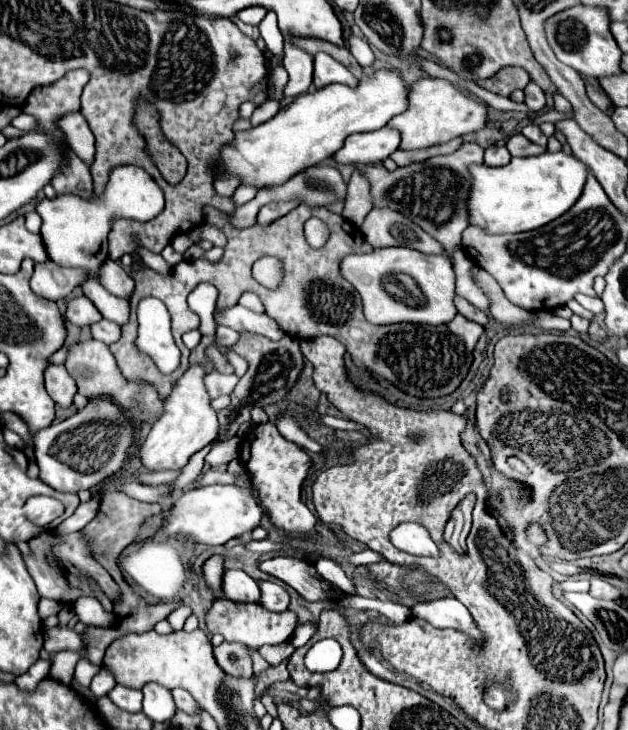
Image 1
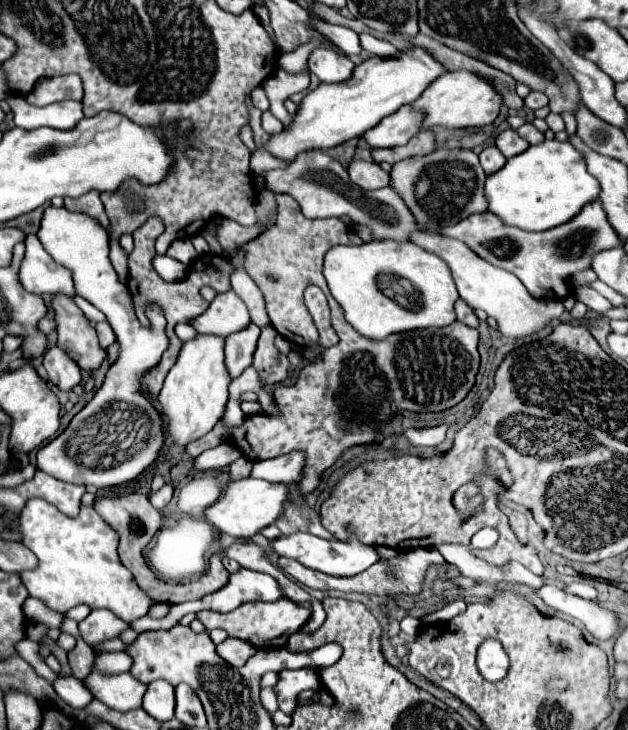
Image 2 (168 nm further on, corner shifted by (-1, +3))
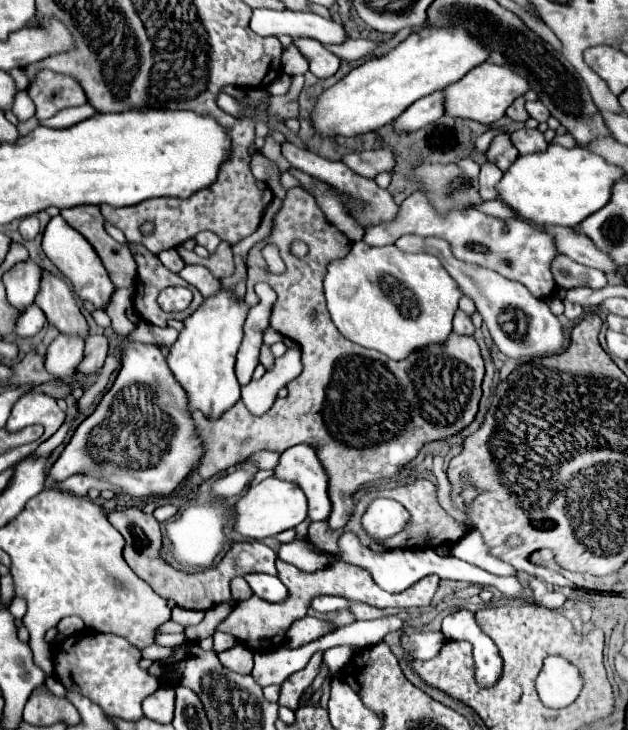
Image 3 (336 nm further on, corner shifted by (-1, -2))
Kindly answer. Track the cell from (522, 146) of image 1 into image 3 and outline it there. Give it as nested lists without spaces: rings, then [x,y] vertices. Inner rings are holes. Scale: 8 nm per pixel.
[[[496,135],[490,143],[490,149],[486,151],[486,161],[494,163],[500,171],[508,171],[510,165],[518,159],[518,149],[512,145],[508,135]]]

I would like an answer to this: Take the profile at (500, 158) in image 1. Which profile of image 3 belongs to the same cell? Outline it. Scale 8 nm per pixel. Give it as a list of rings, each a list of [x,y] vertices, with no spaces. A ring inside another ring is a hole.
[[[484,163],[482,165],[482,171],[480,171],[480,197],[490,201],[490,199],[496,199],[498,197],[498,191],[496,191],[496,183],[502,179],[502,171],[496,167],[496,165],[490,165],[490,163]]]

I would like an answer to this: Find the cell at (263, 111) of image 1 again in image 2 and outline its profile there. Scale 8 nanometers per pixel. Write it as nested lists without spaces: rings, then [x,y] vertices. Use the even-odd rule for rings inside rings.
[[[268,110],[268,112],[262,113],[262,128],[264,132],[274,134],[274,132],[280,132],[284,126],[282,126],[282,122]]]

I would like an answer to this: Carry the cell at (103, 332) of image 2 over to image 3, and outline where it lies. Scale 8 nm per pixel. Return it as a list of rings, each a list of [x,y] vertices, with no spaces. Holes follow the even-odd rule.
[[[90,335],[86,339],[86,349],[84,349],[84,359],[78,365],[80,375],[94,375],[102,369],[104,359],[108,353],[108,341],[104,335]]]

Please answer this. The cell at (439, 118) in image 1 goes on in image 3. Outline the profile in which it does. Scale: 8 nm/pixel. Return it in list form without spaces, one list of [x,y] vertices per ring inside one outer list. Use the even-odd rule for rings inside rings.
[[[482,63],[482,65],[474,67],[470,73],[466,73],[460,81],[456,81],[454,85],[444,89],[446,115],[466,117],[466,119],[474,119],[478,123],[492,125],[506,113],[506,109],[514,103],[514,99],[522,97],[528,89],[530,89],[530,83],[524,77],[520,77],[518,73],[514,73],[510,67]]]

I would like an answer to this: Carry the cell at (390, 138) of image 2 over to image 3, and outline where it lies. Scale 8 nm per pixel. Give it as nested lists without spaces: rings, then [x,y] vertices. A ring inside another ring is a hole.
[[[442,91],[430,93],[416,103],[412,103],[396,121],[398,129],[420,129],[422,125],[428,125],[430,121],[438,121],[446,113],[444,109],[444,95]]]

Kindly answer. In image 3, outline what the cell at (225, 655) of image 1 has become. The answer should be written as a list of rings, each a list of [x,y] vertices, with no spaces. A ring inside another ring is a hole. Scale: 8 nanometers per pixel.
[[[238,643],[236,647],[232,647],[228,651],[218,653],[218,659],[226,669],[242,673],[242,675],[248,675],[252,671],[252,665],[254,665],[252,657],[254,657],[252,651],[248,647],[244,647],[242,643]]]

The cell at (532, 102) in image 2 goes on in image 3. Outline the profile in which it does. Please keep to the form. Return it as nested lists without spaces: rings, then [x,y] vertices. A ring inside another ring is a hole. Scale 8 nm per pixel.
[[[528,101],[528,103],[526,103],[526,111],[528,111],[528,115],[530,115],[532,119],[536,119],[538,123],[548,121],[548,117],[550,117],[550,111],[548,111],[540,101]]]

